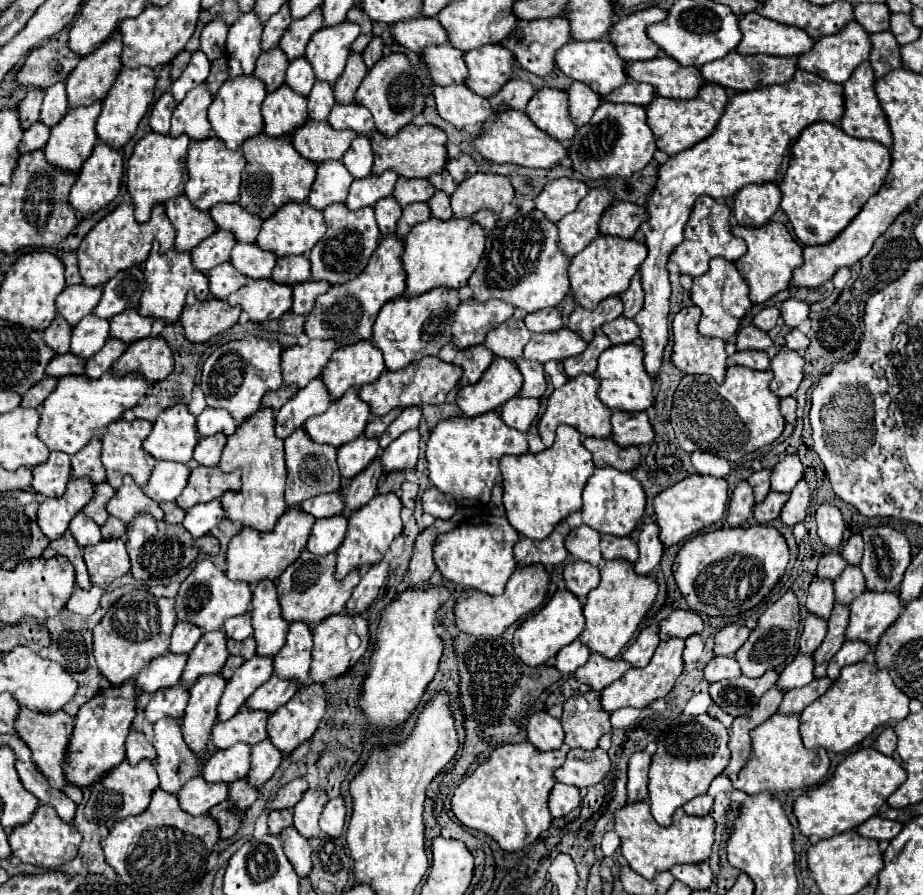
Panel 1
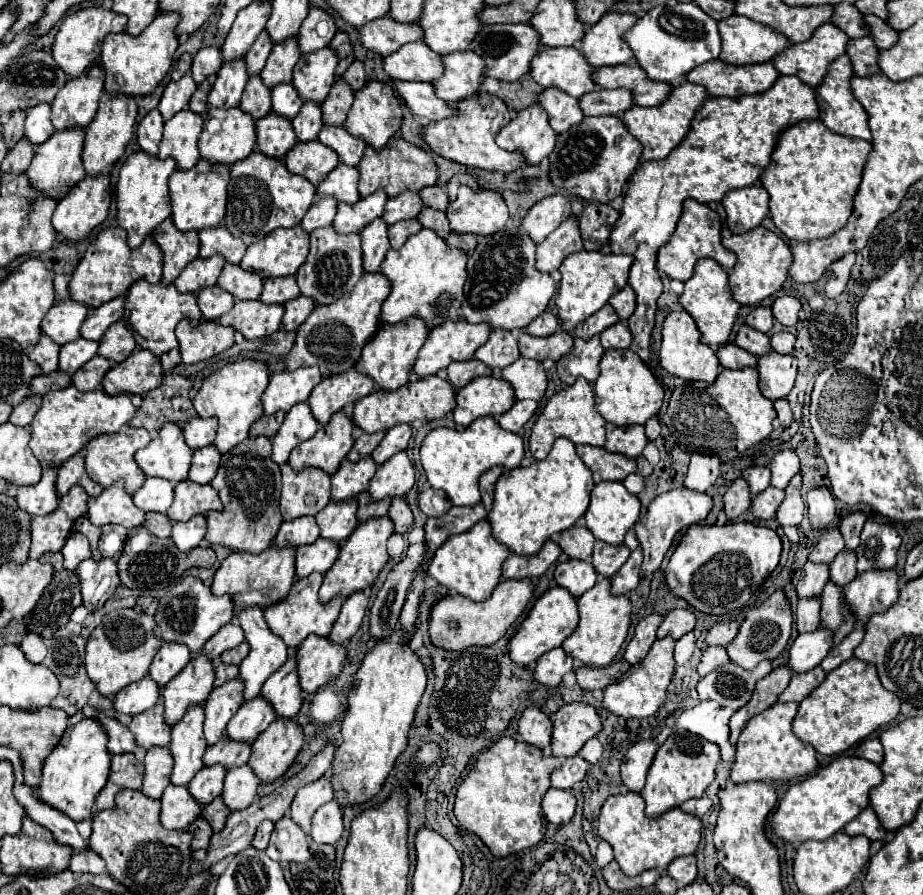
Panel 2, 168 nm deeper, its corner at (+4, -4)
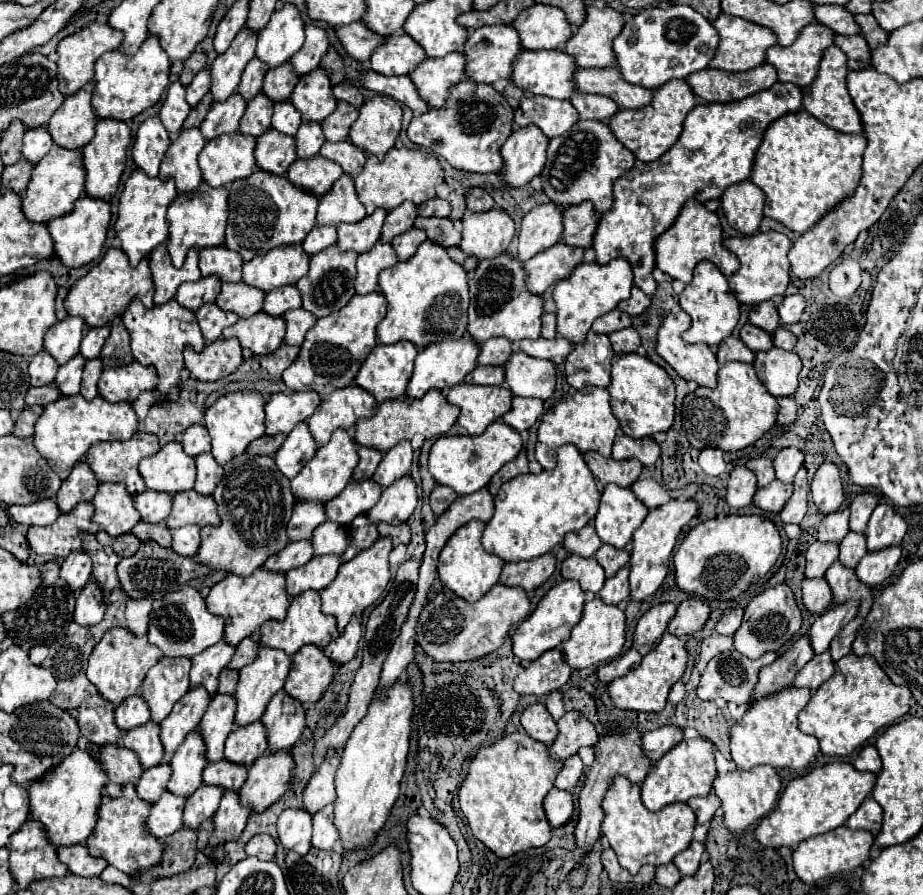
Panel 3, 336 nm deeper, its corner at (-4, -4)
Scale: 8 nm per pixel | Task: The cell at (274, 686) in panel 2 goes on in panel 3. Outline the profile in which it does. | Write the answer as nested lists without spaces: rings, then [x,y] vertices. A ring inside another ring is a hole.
[[[281,689],[271,697],[261,719],[267,727],[269,749],[291,749],[305,727],[305,709],[301,701]]]

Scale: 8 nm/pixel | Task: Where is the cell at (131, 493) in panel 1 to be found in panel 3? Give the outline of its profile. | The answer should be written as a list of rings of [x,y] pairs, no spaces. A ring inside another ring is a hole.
[[[101,483],[99,491],[93,497],[93,505],[93,521],[99,523],[113,537],[129,533],[141,519],[123,483]]]

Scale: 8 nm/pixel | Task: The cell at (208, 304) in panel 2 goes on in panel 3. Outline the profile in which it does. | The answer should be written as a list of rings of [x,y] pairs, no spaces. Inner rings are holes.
[[[207,303],[201,305],[199,311],[195,313],[199,327],[203,329],[203,337],[207,339],[207,343],[215,341],[221,337],[221,331],[233,323],[237,323],[237,313],[231,311],[223,311],[221,307],[217,307],[215,303]]]

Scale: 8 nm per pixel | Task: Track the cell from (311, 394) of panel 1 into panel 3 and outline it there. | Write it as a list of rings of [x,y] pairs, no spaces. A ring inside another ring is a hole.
[[[301,421],[299,425],[295,425],[295,429],[287,435],[285,443],[275,453],[275,463],[285,477],[293,479],[299,473],[299,469],[313,457],[315,451],[317,451],[317,443],[307,423]]]

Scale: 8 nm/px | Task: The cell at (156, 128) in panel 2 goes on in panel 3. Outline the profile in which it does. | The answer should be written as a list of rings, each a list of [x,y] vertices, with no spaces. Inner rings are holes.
[[[159,117],[145,119],[137,129],[135,143],[131,149],[135,165],[143,169],[147,175],[155,177],[159,173],[161,159],[169,145],[171,145],[169,133],[167,129],[163,129],[163,123],[159,121]]]

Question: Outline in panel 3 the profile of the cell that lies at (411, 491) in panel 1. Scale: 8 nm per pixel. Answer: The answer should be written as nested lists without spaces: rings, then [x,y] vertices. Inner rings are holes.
[[[379,523],[377,525],[377,531],[381,535],[389,535],[393,537],[393,545],[399,545],[399,543],[409,543],[411,539],[411,527],[409,523],[401,523],[401,525],[389,525],[389,523]]]

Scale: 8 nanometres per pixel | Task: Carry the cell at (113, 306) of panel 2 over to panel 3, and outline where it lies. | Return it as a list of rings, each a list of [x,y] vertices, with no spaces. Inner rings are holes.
[[[111,323],[103,325],[103,327],[91,327],[81,341],[81,355],[87,359],[95,359],[101,353],[101,347],[105,343],[105,339],[111,333]]]

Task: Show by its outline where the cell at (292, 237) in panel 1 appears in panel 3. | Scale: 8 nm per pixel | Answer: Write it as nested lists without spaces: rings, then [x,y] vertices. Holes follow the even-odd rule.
[[[301,245],[275,247],[243,265],[243,281],[265,293],[275,287],[295,285],[309,271],[309,259]]]

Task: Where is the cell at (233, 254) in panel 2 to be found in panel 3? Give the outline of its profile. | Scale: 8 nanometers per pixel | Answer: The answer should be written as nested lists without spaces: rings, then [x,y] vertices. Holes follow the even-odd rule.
[[[217,245],[213,249],[201,249],[199,251],[199,269],[203,277],[217,273],[221,281],[241,281],[243,257],[241,253],[231,251],[225,245]]]

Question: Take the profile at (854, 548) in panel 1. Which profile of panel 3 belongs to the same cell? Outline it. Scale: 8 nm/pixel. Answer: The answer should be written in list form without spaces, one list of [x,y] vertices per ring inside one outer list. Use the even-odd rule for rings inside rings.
[[[873,493],[857,495],[851,503],[851,523],[849,523],[851,531],[863,533],[867,529],[867,521],[875,507],[877,507],[877,497]]]

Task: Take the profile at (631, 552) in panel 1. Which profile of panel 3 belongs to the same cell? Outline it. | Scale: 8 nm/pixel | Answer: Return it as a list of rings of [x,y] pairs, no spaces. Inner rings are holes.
[[[607,543],[601,545],[601,549],[595,555],[599,565],[605,569],[607,577],[613,577],[621,567],[625,567],[629,563],[629,557],[631,557],[631,553],[627,549],[617,549]]]

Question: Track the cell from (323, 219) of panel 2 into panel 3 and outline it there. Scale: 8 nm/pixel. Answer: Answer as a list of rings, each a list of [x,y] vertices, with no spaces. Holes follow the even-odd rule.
[[[315,225],[309,235],[303,241],[303,249],[309,255],[315,255],[319,251],[323,251],[327,245],[337,241],[337,227],[335,225]]]

